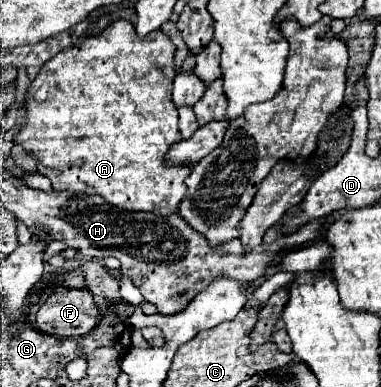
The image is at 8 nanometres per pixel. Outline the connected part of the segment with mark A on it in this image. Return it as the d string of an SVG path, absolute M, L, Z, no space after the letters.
M114 21L100 35L84 39L70 51L62 51L48 59L28 91L28 121L16 135L20 143L38 163L38 173L52 181L54 191L78 191L100 195L106 203L124 211L150 211L162 217L178 213L180 201L186 197L182 175L190 175L190 165L168 165L166 153L172 143L181 140L178 111L172 101L172 79L176 45L158 31L150 37L136 37L130 21Z

